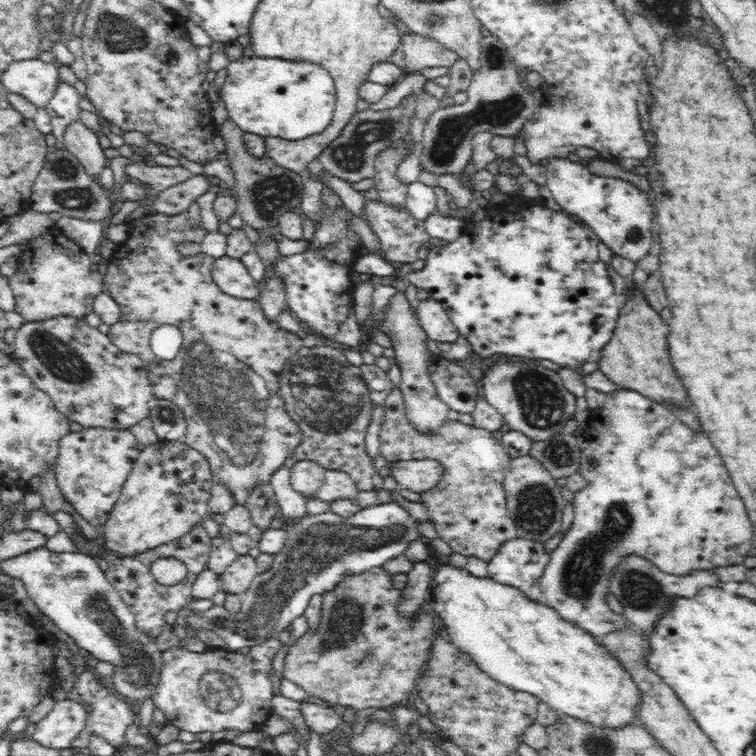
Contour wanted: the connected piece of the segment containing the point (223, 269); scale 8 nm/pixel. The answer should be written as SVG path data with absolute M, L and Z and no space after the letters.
M228 255L217 258L211 268L211 273L220 290L231 297L256 302L260 296L260 282L254 280L241 260Z

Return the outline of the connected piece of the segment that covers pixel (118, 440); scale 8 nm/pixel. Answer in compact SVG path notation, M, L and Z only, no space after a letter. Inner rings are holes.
M84 427L81 431L68 432L60 438L54 469L62 499L93 527L102 529L112 508L115 508L128 472L131 472L139 456L136 446L138 439L128 429Z

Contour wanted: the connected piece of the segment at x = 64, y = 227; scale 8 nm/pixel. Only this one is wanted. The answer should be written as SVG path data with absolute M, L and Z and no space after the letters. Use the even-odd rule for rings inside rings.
M62 216L54 222L54 226L76 241L88 253L99 248L100 240L104 236L103 222L100 220L84 220L83 218L80 220Z

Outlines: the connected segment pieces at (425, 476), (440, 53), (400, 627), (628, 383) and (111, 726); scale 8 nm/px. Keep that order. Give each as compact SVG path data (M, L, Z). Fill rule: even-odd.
M432 459L398 461L392 464L390 476L398 484L398 489L422 493L440 483L442 465Z
M416 33L402 34L401 42L405 57L404 71L408 74L428 73L440 66L450 69L460 58L438 42L427 40Z
M382 567L371 568L366 573L360 573L358 576L347 576L344 580L340 581L340 584L336 585L336 588L332 589L332 592L326 592L323 595L323 607L321 614L320 631L317 633L310 633L309 630L294 644L288 655L284 660L283 678L287 678L290 682L297 684L300 688L310 693L311 699L325 703L329 706L334 704L342 704L342 706L352 706L354 710L362 710L362 708L386 708L386 706L394 706L398 702L402 702L406 698L412 698L415 694L414 682L420 676L418 672L422 672L424 669L422 666L426 666L426 660L429 660L432 656L432 648L434 641L434 618L428 614L428 610L424 610L424 614L418 616L416 622L404 620L402 615L398 615L396 611L396 602L400 600L400 590L392 586L392 576L385 572Z
M634 294L621 308L618 326L600 352L599 369L620 389L634 390L671 409L694 411L684 388L680 388L680 378L676 376L672 362L668 360L666 336L668 326L662 318L648 305L647 300L640 294Z
M92 667L77 671L75 683L67 697L83 704L84 710L88 712L84 730L71 744L71 748L76 748L76 752L84 752L84 748L88 748L92 740L107 740L112 746L120 749L126 745L124 736L128 736L128 728L132 728L132 724L138 724L140 721L140 700L126 700L126 696L120 695L112 687L109 678L96 673Z

